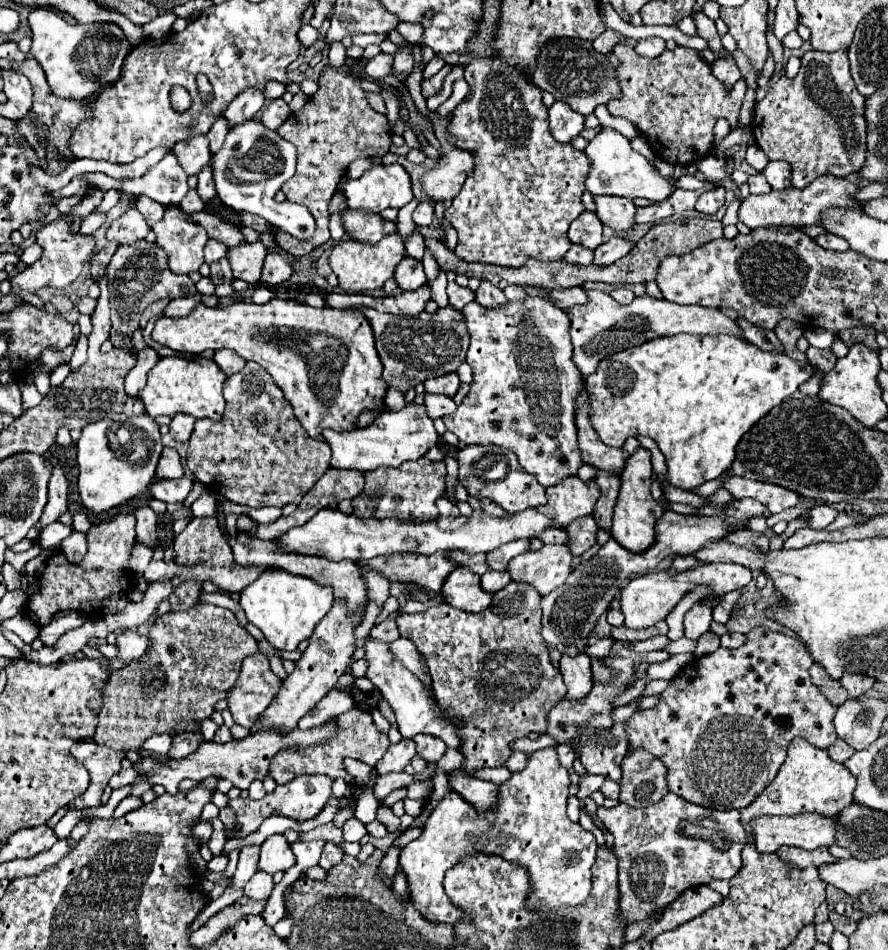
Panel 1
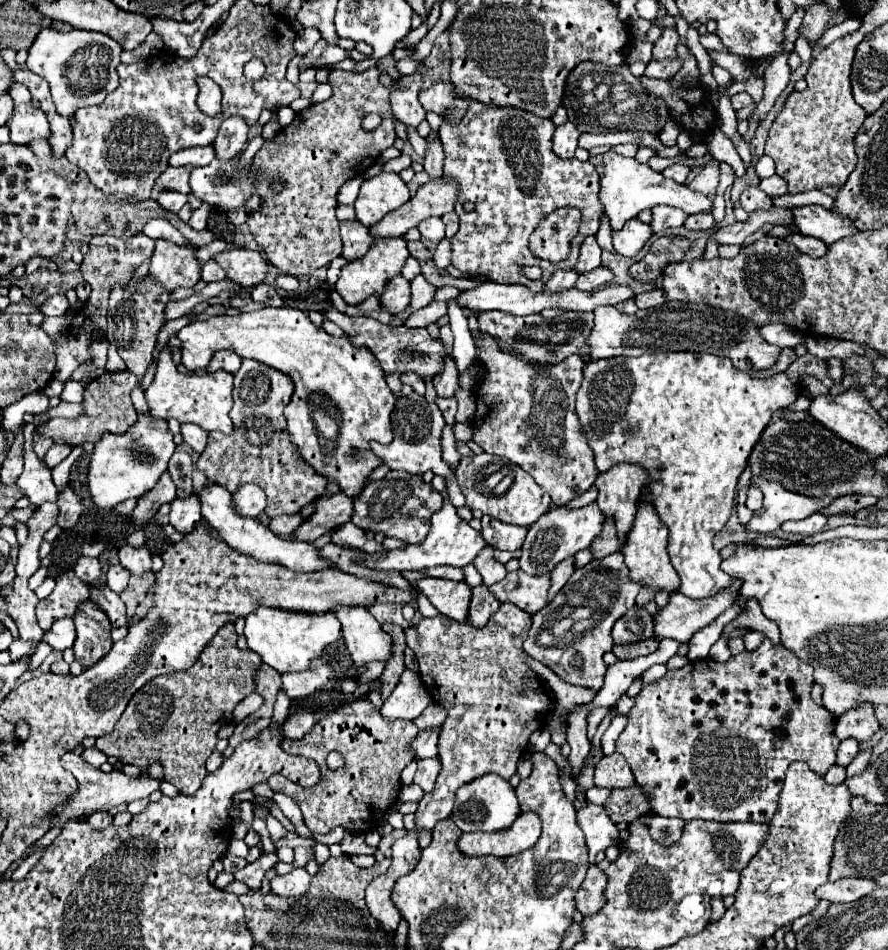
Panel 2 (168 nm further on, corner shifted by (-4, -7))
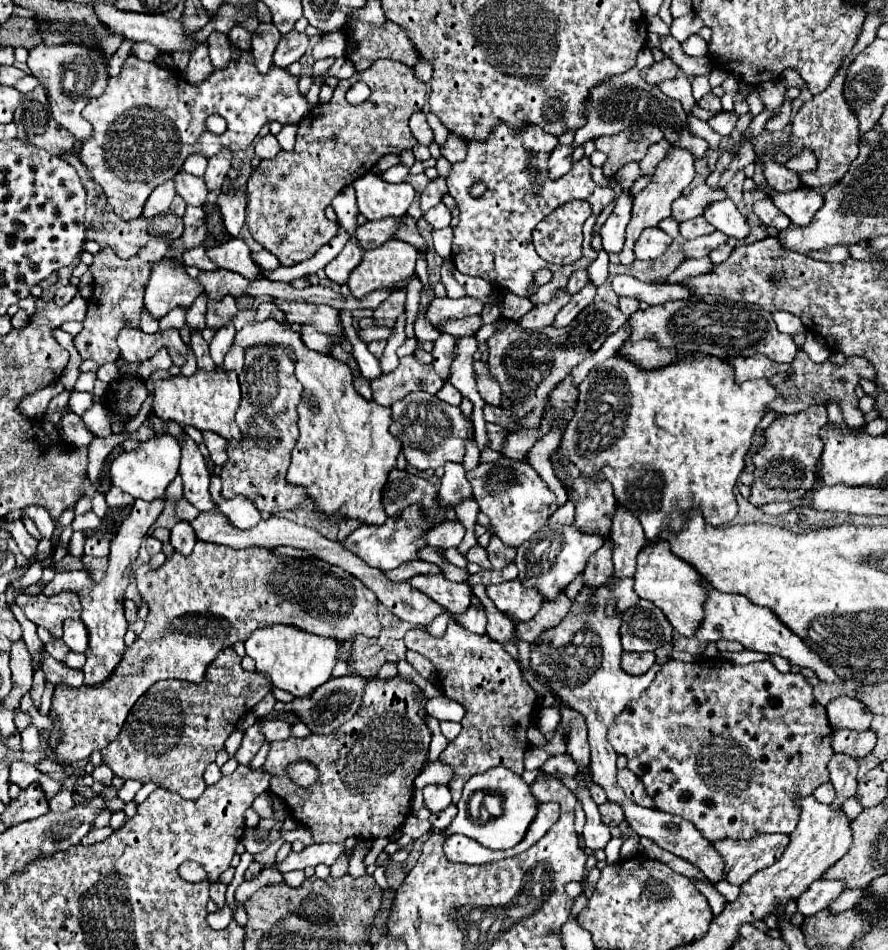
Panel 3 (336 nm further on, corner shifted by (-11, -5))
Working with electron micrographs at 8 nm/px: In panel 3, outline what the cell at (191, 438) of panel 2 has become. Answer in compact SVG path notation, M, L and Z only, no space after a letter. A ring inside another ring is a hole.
M203 432L203 442L205 442L205 446L207 446L207 450L209 450L211 458L213 458L213 462L217 466L225 464L225 460L227 460L227 454L225 454L227 440L221 438L221 436L217 436L215 432Z

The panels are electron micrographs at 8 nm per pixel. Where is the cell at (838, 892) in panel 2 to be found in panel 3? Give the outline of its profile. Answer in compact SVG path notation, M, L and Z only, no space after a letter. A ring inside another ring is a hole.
M817 880L817 884L811 884L805 896L797 900L797 908L803 916L813 916L819 910L827 908L833 900L837 900L845 892L843 880Z

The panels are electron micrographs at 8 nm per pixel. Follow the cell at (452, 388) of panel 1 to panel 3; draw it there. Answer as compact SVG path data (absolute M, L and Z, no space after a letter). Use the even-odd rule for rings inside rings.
M441 334L435 342L435 348L433 348L433 366L435 366L435 372L441 376L441 380L449 380L449 368L451 368L451 362L455 358L455 338L449 336L449 334Z

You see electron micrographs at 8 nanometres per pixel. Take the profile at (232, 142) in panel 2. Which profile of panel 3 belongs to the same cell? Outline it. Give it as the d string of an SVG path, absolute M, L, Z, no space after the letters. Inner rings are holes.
M221 148L219 154L209 158L209 166L207 166L207 172L205 172L205 182L209 184L211 192L221 188L221 182L231 168L231 160L233 160L233 150L229 150L229 148Z

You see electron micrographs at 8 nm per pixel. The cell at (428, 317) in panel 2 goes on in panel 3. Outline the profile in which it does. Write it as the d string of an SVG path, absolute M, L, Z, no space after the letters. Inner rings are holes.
M463 316L455 320L443 320L439 324L439 330L451 336L465 336L465 334L475 334L479 326L481 326L481 316Z

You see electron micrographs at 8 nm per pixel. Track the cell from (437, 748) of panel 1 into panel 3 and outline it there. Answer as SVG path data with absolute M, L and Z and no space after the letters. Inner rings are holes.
M429 784L423 788L423 796L425 796L425 806L431 812L441 812L451 804L451 794L449 788L443 784Z

